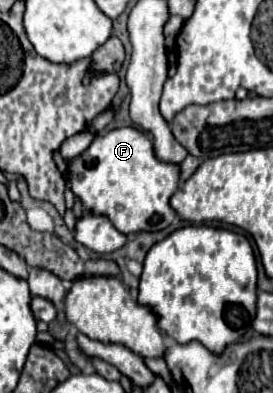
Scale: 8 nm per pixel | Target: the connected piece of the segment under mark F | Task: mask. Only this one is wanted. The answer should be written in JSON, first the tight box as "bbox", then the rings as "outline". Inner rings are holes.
{"bbox":[66,128,180,234],"outline":[[[114,128],[94,136],[84,154],[68,164],[66,188],[82,202],[86,212],[106,216],[122,234],[164,230],[176,212],[170,206],[170,196],[178,190],[180,168],[160,162],[152,142],[136,128]]]}

